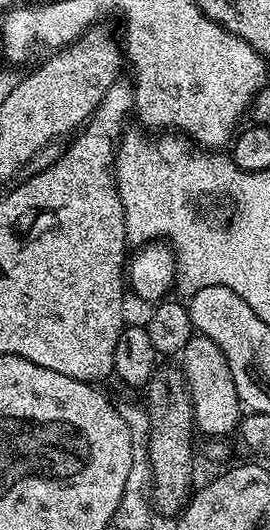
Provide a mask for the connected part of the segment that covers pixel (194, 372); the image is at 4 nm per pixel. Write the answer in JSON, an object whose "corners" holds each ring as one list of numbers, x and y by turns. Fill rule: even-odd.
{"corners":[[195,333,194,338,192,340,188,340,188,344,184,347,182,350,182,353,180,355,180,369,183,374,186,376,186,385,190,387,190,399,192,400,192,404,194,405,194,424,195,427,200,431,203,430,203,435,211,436,211,435,223,435,223,436,230,436,239,429,240,426,240,419,243,417,244,414,244,407,242,404,242,401,238,398,238,393,236,392,236,384,232,380,232,372,228,368,228,360,224,358,224,352,220,350,217,344,215,344,212,339,205,338,200,333]]}

